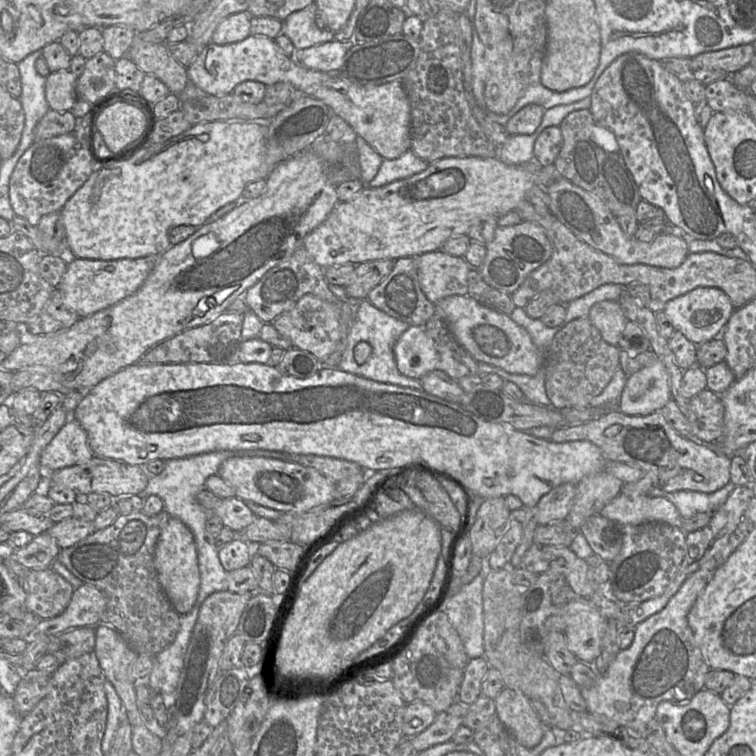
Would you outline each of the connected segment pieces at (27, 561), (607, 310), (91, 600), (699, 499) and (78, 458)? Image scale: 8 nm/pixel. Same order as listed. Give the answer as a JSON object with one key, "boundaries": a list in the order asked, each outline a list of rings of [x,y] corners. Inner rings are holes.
{"boundaries":[[[[41,533],[26,546],[16,549],[11,558],[29,570],[45,570],[57,559],[60,550],[51,535]]],[[[603,300],[594,304],[589,311],[588,318],[599,330],[602,338],[615,346],[629,321],[619,302],[611,300]]],[[[83,584],[81,587],[74,590],[71,601],[67,609],[59,616],[42,620],[36,628],[26,637],[21,638],[29,643],[41,637],[53,637],[68,630],[79,627],[96,627],[106,608],[106,595],[97,587],[91,584]]],[[[731,482],[720,490],[706,494],[696,491],[664,491],[664,498],[670,501],[678,510],[683,519],[691,518],[696,513],[714,513],[735,489]]],[[[74,418],[68,420],[53,440],[46,446],[41,453],[40,465],[47,464],[47,469],[55,471],[61,468],[83,464],[95,456],[92,451],[86,431]]]]}

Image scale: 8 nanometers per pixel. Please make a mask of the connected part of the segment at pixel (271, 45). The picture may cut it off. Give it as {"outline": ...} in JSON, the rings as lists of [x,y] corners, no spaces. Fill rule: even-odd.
{"outline":[[[253,35],[225,45],[207,44],[187,67],[187,74],[190,82],[215,96],[232,93],[238,84],[247,80],[259,81],[266,86],[277,82],[289,83],[304,95],[328,105],[383,159],[397,159],[411,151],[411,106],[402,81],[378,86],[356,85],[334,73],[305,68],[285,55],[274,39]]]}

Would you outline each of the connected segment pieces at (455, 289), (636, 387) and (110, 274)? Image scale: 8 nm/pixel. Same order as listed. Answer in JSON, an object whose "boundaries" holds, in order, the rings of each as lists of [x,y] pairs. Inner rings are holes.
{"boundaries":[[[[440,250],[415,257],[420,286],[433,303],[454,295],[467,295],[469,274],[474,269],[464,257]]],[[[656,358],[628,378],[617,410],[626,415],[646,416],[660,411],[670,400],[669,375],[665,365]]],[[[159,256],[138,259],[93,260],[69,258],[67,269],[56,291],[67,309],[79,318],[107,309],[134,294],[144,283],[159,260]]]]}

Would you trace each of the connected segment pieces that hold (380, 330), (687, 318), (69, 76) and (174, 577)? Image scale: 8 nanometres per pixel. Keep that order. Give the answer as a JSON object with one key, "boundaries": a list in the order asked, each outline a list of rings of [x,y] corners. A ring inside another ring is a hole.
{"boundaries":[[[[367,299],[362,300],[355,307],[355,321],[346,338],[346,347],[337,368],[377,382],[423,390],[420,380],[404,376],[399,372],[393,353],[393,347],[397,339],[411,327],[415,326],[410,326],[389,316]],[[358,342],[367,342],[372,347],[372,353],[364,363],[357,362],[353,355],[353,349]]],[[[696,288],[667,302],[663,310],[676,331],[699,346],[719,337],[730,320],[735,308],[729,297],[718,288]]],[[[69,69],[51,72],[46,77],[45,96],[51,110],[70,111],[78,99],[77,79]]],[[[171,517],[162,530],[155,549],[155,567],[160,584],[175,610],[180,615],[188,613],[198,597],[200,571],[193,534],[181,520]]]]}

